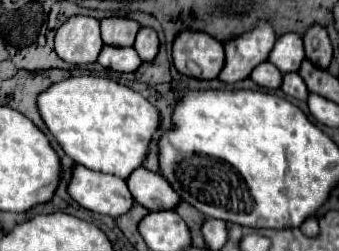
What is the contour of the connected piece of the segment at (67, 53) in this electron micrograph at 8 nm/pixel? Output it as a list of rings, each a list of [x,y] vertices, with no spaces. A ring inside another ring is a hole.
[[[71,16],[69,20],[65,20],[55,34],[55,52],[59,54],[59,58],[63,58],[65,62],[71,64],[89,64],[95,62],[99,56],[99,48],[103,46],[101,34],[99,34],[99,20],[91,18],[91,16]]]

